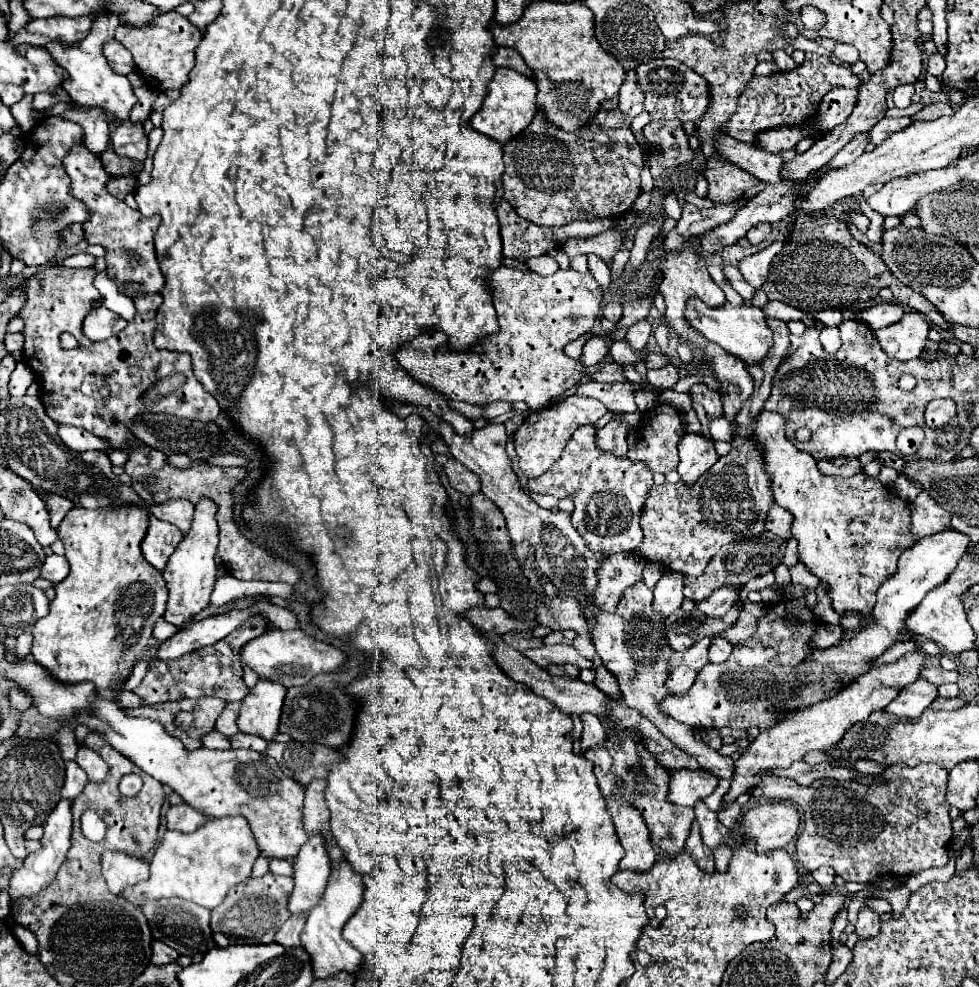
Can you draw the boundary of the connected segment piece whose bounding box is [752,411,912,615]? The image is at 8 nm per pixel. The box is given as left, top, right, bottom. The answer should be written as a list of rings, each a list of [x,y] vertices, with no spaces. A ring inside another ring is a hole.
[[[762,411],[754,423],[754,437],[764,447],[766,471],[772,475],[772,489],[776,505],[794,515],[792,535],[798,541],[798,559],[806,569],[820,579],[820,585],[828,591],[830,605],[838,615],[870,613],[876,601],[876,591],[890,573],[894,573],[898,557],[912,545],[910,537],[910,505],[902,501],[894,491],[886,489],[878,479],[866,473],[854,477],[826,477],[818,471],[816,459],[810,453],[798,451],[786,435],[784,417],[770,411]]]

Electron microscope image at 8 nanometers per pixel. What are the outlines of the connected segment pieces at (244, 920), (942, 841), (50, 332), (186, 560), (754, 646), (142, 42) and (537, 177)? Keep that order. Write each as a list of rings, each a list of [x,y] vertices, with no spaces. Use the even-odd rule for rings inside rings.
[[[266,873],[264,877],[250,877],[244,883],[232,887],[226,899],[212,909],[212,935],[220,947],[236,945],[236,943],[270,943],[278,927],[290,917],[288,911],[288,895],[294,887],[292,877]]]
[[[898,763],[886,769],[884,773],[886,785],[860,785],[852,781],[834,781],[834,779],[820,779],[812,785],[804,787],[792,779],[778,779],[778,777],[764,777],[762,785],[752,789],[752,797],[770,803],[790,801],[796,803],[804,815],[804,827],[796,841],[796,857],[806,871],[814,871],[822,865],[828,865],[840,875],[844,881],[868,883],[876,877],[886,875],[912,875],[920,869],[942,867],[948,863],[946,845],[952,837],[950,827],[950,805],[946,801],[946,783],[948,771],[934,763],[922,763],[916,767]]]
[[[46,267],[38,275],[26,279],[28,287],[28,301],[26,309],[22,309],[20,317],[24,317],[26,327],[22,331],[26,343],[24,343],[24,361],[32,367],[32,371],[42,379],[42,389],[40,389],[40,401],[48,413],[50,419],[56,423],[64,425],[74,425],[82,427],[96,437],[106,439],[114,449],[120,449],[134,441],[134,435],[130,433],[130,423],[134,421],[136,413],[170,413],[176,417],[186,417],[186,419],[202,419],[202,421],[214,421],[220,415],[220,405],[212,397],[212,393],[204,391],[202,383],[196,379],[192,371],[192,359],[188,353],[178,353],[178,351],[160,351],[154,345],[154,331],[156,331],[156,311],[162,303],[160,293],[152,295],[140,295],[134,299],[136,305],[136,317],[128,323],[128,333],[122,331],[120,335],[112,335],[110,339],[102,343],[92,343],[84,333],[82,333],[82,321],[90,313],[94,301],[96,301],[96,289],[92,285],[96,277],[96,271],[92,267],[86,269],[60,269],[60,267]],[[62,333],[70,333],[72,337],[78,339],[76,349],[62,349],[58,339]],[[174,371],[182,371],[186,375],[186,383],[170,393],[155,404],[145,405],[141,402],[144,393],[156,385],[156,377],[170,375]]]
[[[202,497],[196,503],[192,527],[184,535],[178,549],[172,553],[168,565],[166,565],[164,573],[162,573],[164,581],[168,585],[168,591],[170,591],[168,609],[166,609],[164,619],[170,621],[176,627],[186,623],[192,615],[200,613],[208,605],[210,593],[214,589],[214,583],[216,583],[216,561],[214,561],[214,557],[216,557],[216,547],[218,547],[216,511],[218,511],[218,505],[208,497]]]
[[[798,601],[792,605],[792,609],[786,609],[784,605],[774,605],[766,609],[766,615],[758,621],[758,631],[748,641],[740,641],[734,645],[734,651],[728,661],[714,665],[708,663],[698,671],[698,677],[688,693],[684,695],[668,695],[658,703],[660,713],[666,717],[672,717],[684,725],[690,725],[694,729],[722,729],[722,727],[736,727],[736,729],[748,729],[748,727],[772,727],[774,725],[774,713],[770,709],[774,707],[774,701],[782,701],[790,689],[794,689],[794,665],[800,665],[806,659],[806,653],[810,653],[808,641],[812,633],[816,631],[816,619],[810,609],[806,609],[804,601]]]
[[[176,11],[158,15],[152,23],[144,27],[120,25],[116,29],[116,41],[120,41],[134,57],[138,73],[152,83],[154,87],[168,91],[180,89],[188,81],[188,73],[194,67],[194,51],[202,41],[202,33],[188,21],[188,17],[178,15]]]
[[[618,107],[612,111],[598,109],[592,121],[574,133],[562,131],[540,111],[520,135],[504,145],[504,165],[504,199],[512,205],[512,209],[536,225],[564,227],[578,219],[596,221],[626,215],[632,209],[634,199],[640,195],[640,171],[644,165],[644,155],[642,145],[630,131],[630,121]]]

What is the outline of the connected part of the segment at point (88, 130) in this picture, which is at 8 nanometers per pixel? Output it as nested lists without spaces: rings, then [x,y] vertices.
[[[70,109],[66,111],[66,119],[72,123],[78,123],[84,129],[84,145],[94,153],[94,155],[102,155],[108,145],[108,125],[106,125],[106,117],[100,109]]]

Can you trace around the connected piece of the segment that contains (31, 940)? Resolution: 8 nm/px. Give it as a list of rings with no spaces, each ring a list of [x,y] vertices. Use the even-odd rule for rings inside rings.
[[[15,924],[14,934],[28,953],[38,956],[38,942],[36,941],[35,935],[29,929]]]

